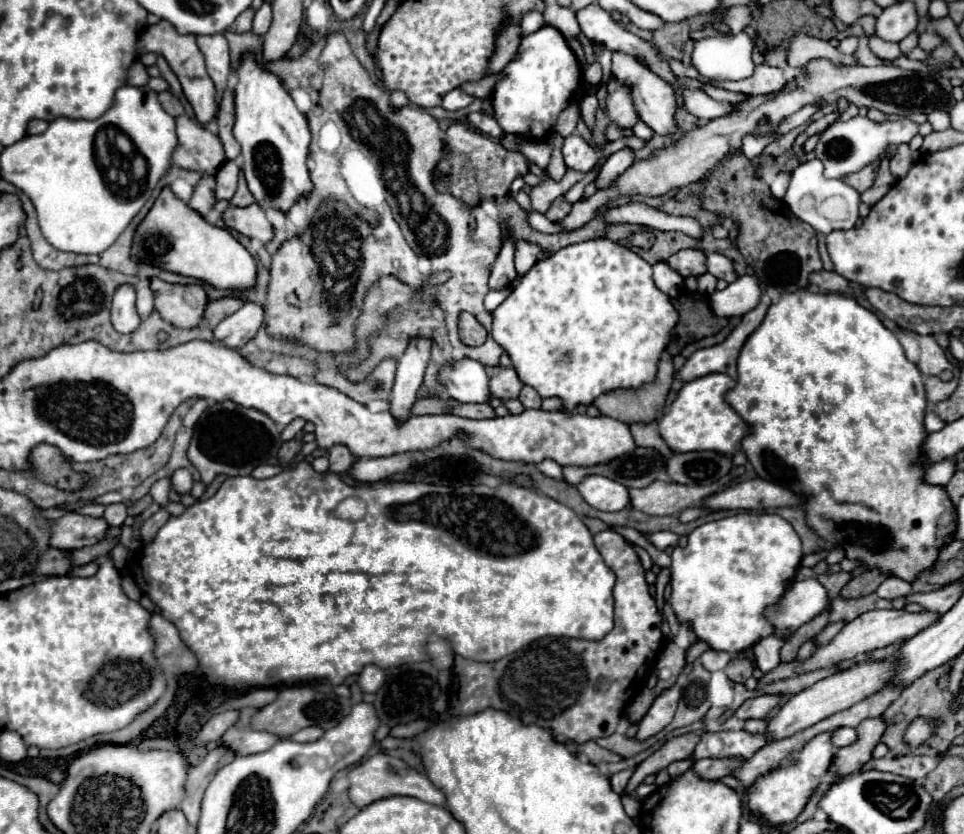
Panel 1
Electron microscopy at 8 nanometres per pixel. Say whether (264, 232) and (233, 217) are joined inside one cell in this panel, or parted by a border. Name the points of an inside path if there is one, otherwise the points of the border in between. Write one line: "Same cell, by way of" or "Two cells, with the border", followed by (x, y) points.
Same cell, by way of (251, 220)

